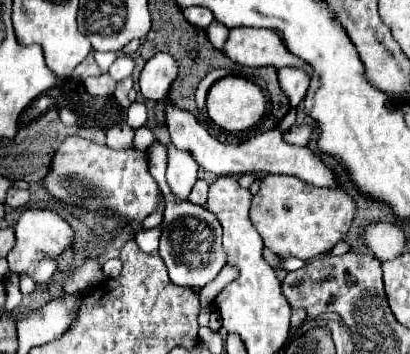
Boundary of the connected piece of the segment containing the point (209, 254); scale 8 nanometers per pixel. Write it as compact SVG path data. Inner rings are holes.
M154 140L152 146L148 146L148 170L152 178L158 182L164 198L166 198L166 210L164 210L164 222L162 222L162 236L160 236L160 256L166 262L170 280L178 286L190 286L194 290L204 288L208 282L212 282L218 272L226 264L226 254L222 248L222 226L218 218L204 206L196 206L192 202L176 202L176 198L170 194L170 188L166 184L164 172L166 172L166 150L164 144Z

